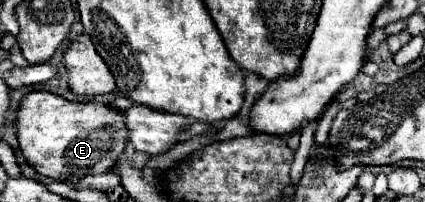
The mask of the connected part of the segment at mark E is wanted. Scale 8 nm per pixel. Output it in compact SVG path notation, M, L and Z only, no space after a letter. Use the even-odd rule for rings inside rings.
M28 92L16 110L16 136L26 164L38 174L76 184L88 174L104 174L128 144L124 116L100 102L70 102L50 92Z

